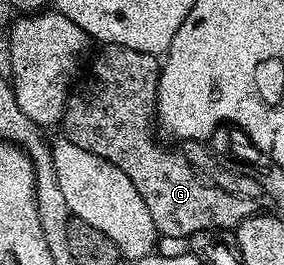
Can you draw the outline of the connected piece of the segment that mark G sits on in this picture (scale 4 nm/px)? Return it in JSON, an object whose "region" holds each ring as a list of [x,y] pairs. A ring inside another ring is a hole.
{"region":[[[108,43],[98,49],[81,82],[67,99],[62,134],[81,149],[111,162],[133,181],[160,236],[186,240],[198,231],[227,233],[248,219],[256,210],[256,200],[237,197],[214,187],[191,168],[178,150],[166,151],[161,144],[155,143],[153,120],[160,60],[125,45]]]}

